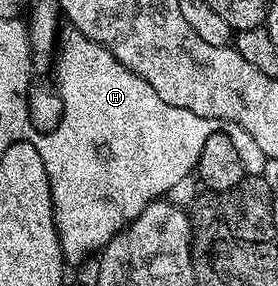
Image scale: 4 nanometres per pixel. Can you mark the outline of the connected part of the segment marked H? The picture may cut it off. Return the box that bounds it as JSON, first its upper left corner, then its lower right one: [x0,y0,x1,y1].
[35,26,222,265]

